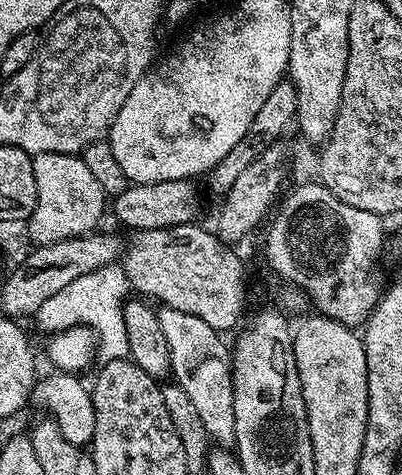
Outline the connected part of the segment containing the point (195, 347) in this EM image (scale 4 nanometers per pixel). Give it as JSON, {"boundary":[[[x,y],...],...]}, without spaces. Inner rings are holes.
{"boundary":[[[167,308],[157,309],[160,327],[164,329],[164,338],[168,338],[170,351],[170,370],[173,383],[179,384],[194,404],[196,411],[208,430],[215,445],[233,449],[234,427],[234,374],[232,371],[232,352],[223,337],[208,322],[196,318],[196,314],[184,314],[184,310]]]}

